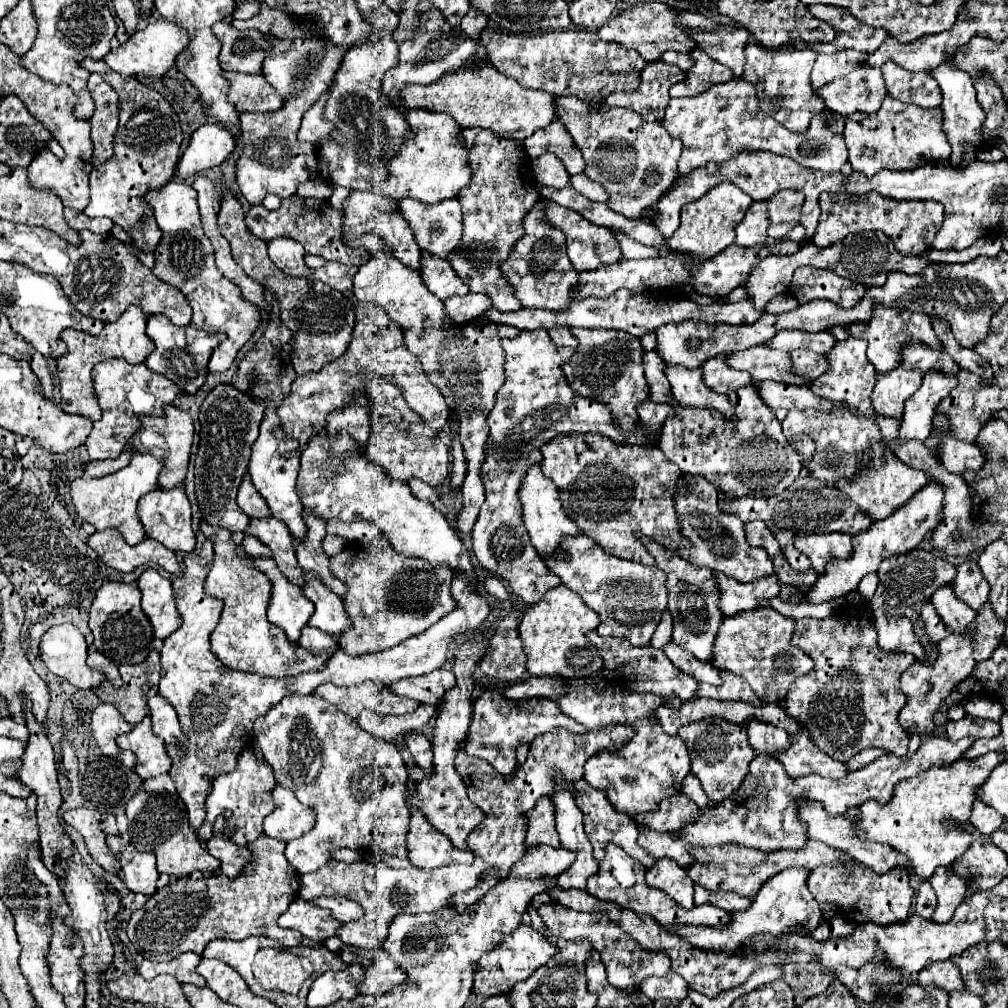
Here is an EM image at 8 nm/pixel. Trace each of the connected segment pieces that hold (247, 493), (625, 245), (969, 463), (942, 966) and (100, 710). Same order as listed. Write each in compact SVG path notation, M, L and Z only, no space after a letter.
M248 474L244 476L244 482L242 482L240 490L238 490L238 498L236 500L238 500L238 506L242 508L242 512L248 518L266 518L266 516L270 516L270 510L268 510L266 502L262 500L258 490L250 482Z
M617 232L615 236L620 244L624 259L655 258L660 256L660 252L656 248L642 245L624 233Z
M950 436L942 438L940 460L948 468L948 472L960 474L960 476L968 470L978 472L978 470L982 470L982 464L984 464L982 452L976 444L960 442L960 440L954 440Z
M944 960L944 962L932 964L930 968L924 968L920 972L920 976L918 976L918 982L924 988L934 986L934 988L942 988L946 992L954 992L954 990L962 990L964 988L960 972L950 960Z
M100 704L92 712L92 734L104 756L110 758L118 756L116 736L128 730L132 730L132 726L120 716L120 712L112 704Z

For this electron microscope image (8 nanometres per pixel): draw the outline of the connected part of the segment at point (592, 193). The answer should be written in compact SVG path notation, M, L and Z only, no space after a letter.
M584 174L572 176L570 182L572 182L572 186L574 186L580 194L586 196L586 198L592 198L592 200L596 200L596 202L606 202L606 200L608 200L606 190L604 190L598 182L590 180L590 178L584 176Z

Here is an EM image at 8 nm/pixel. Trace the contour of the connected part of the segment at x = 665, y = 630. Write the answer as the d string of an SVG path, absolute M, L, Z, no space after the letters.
M664 612L662 622L658 624L658 628L652 636L652 646L662 650L670 640L672 640L672 616L670 616L670 612Z

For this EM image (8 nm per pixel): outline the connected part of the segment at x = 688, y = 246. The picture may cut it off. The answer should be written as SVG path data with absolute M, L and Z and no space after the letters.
M730 182L716 184L714 188L710 188L710 192L706 192L706 196L702 196L702 200L694 200L686 204L686 208L682 208L680 226L674 236L668 238L668 248L672 251L694 252L708 258L716 256L734 242L734 228L742 222L750 204L750 196L746 196L738 186Z

